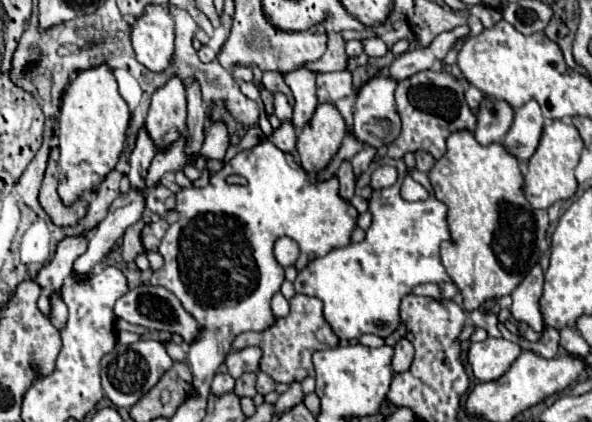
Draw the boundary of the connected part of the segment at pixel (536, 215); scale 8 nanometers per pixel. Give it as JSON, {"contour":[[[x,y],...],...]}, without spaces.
{"contour":[[[454,132],[446,154],[428,174],[436,198],[448,206],[450,240],[442,244],[442,264],[464,296],[464,310],[472,312],[486,300],[500,300],[536,266],[540,242],[546,238],[546,210],[532,210],[524,196],[518,160],[500,142],[480,146],[472,132]]]}

